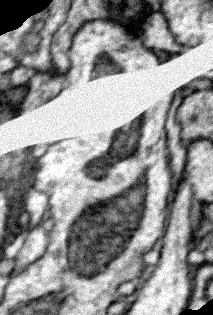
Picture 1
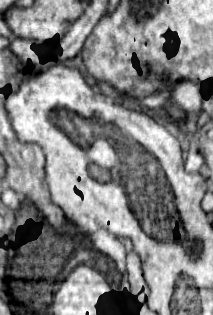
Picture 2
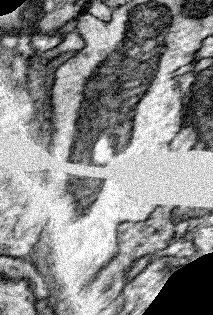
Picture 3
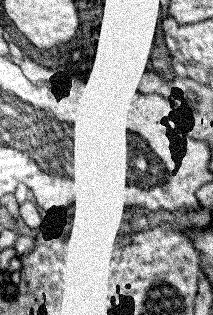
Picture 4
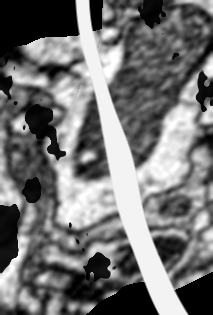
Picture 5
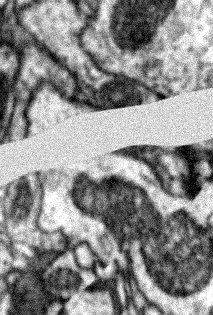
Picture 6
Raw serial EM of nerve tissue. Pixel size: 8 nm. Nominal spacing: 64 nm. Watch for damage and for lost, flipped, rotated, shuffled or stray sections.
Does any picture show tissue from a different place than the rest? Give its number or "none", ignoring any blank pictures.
none

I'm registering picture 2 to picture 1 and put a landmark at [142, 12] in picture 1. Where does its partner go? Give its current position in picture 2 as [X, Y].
[9, 55]

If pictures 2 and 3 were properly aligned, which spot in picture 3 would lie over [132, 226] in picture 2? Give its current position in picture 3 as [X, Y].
[156, 78]

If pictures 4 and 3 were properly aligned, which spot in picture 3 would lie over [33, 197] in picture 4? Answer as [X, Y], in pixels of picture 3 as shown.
[69, 61]

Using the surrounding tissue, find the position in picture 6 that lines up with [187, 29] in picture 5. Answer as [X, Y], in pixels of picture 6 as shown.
[190, 270]

